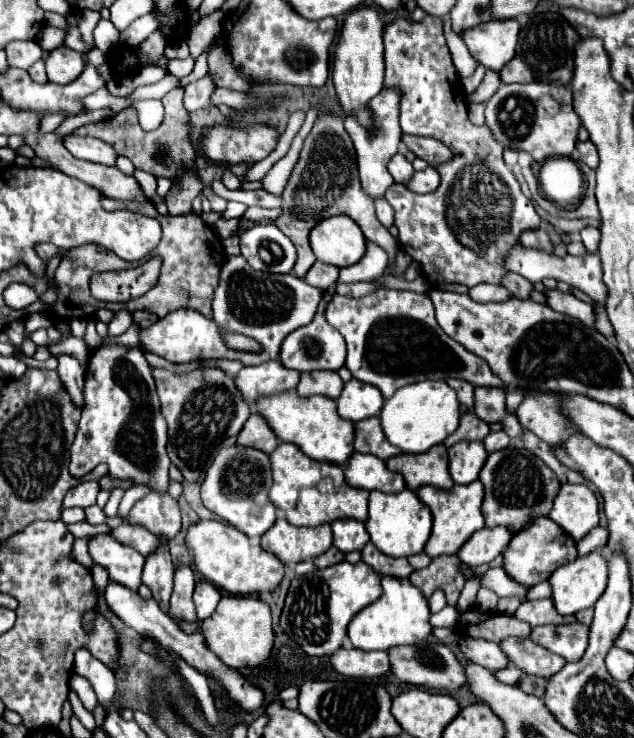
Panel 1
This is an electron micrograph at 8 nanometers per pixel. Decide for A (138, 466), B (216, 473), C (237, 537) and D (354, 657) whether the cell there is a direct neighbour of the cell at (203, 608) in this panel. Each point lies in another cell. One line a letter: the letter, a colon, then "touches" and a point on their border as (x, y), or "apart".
A: apart
B: apart
C: touches (215, 585)
D: apart

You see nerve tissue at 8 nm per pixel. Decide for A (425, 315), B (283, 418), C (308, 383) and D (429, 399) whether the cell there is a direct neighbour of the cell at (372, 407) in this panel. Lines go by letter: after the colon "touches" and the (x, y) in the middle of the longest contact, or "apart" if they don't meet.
A: touches (371, 385)
B: touches (341, 416)
C: touches (341, 392)
D: touches (382, 407)

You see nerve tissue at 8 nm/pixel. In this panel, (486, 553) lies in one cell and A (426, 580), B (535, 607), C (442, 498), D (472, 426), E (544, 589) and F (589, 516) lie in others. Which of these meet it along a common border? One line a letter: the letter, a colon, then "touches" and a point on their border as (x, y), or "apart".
A: touches (460, 559)
B: apart
C: touches (469, 538)
D: apart
E: apart
F: apart

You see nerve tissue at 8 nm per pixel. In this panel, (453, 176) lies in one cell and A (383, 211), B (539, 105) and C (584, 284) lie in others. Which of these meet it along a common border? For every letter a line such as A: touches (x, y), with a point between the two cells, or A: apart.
A: touches (391, 207)
B: touches (494, 138)
C: touches (504, 256)

